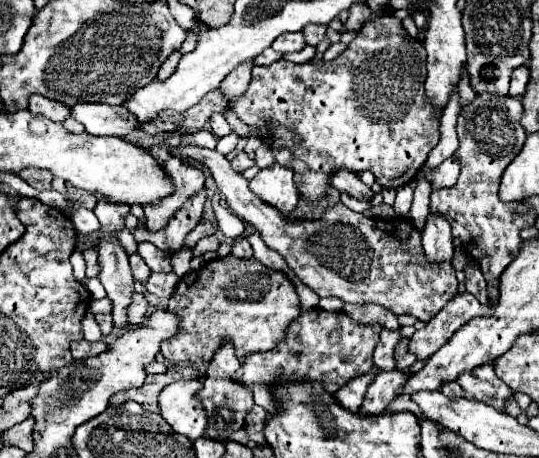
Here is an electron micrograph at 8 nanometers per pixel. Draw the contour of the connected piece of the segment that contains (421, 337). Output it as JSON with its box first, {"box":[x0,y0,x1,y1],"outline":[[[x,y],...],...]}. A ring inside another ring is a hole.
{"box":[408,293,494,359],"outline":[[[458,293],[446,303],[446,307],[436,317],[432,317],[424,325],[422,331],[418,329],[410,337],[408,349],[418,359],[428,359],[454,335],[454,331],[460,325],[464,325],[472,317],[488,317],[488,315],[494,315],[492,303],[484,305],[484,303],[478,303],[478,299],[472,297],[472,293]]]}

